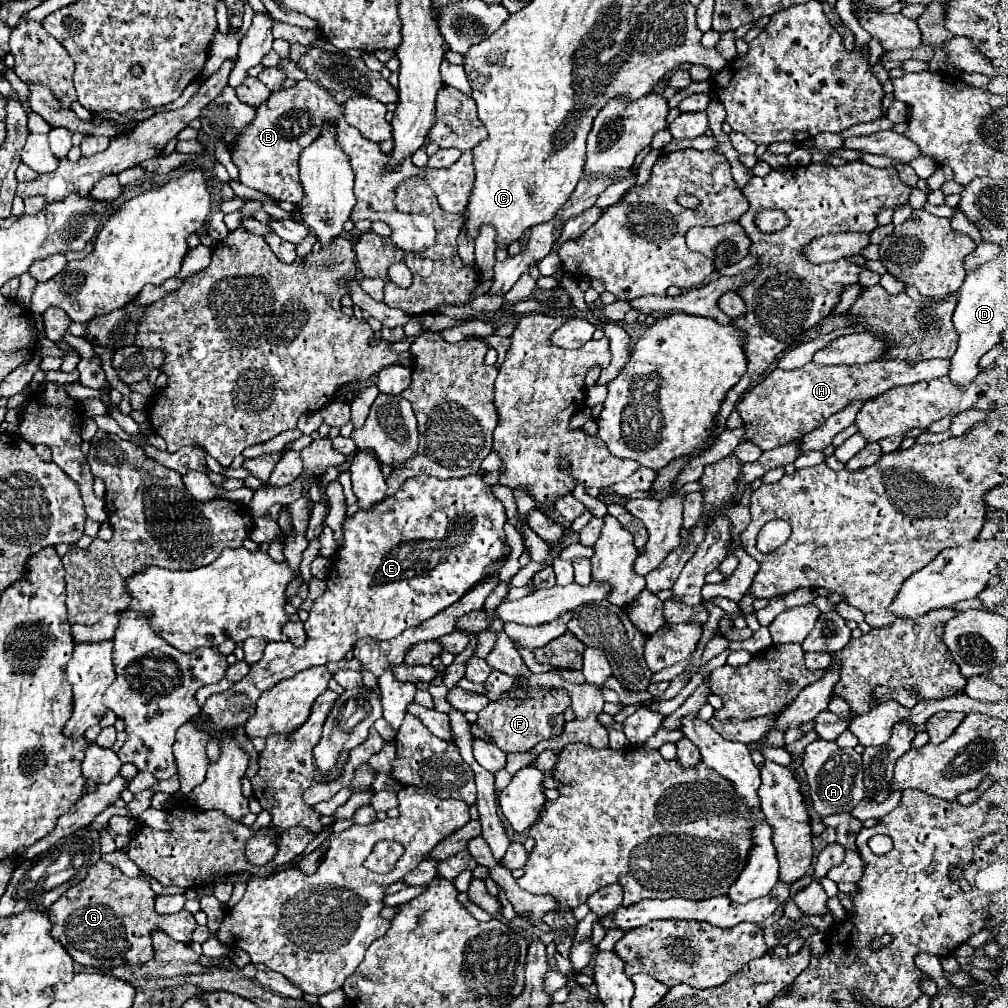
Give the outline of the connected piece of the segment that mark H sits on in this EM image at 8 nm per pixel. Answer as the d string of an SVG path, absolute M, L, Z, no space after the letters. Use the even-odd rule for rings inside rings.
M898 359L894 361L874 361L858 367L842 367L842 365L816 365L808 363L800 369L784 371L774 369L762 383L744 393L736 411L744 421L744 437L742 441L750 441L758 445L762 451L776 449L786 445L802 435L820 427L830 415L838 413L842 407L852 401L868 401L880 393L886 393L898 385L912 385L918 381L928 381L936 377L944 377L950 371L950 359L930 359L916 365L906 365Z

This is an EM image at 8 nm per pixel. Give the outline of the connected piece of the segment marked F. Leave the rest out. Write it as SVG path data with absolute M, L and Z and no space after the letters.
M518 675L514 687L526 689L526 697L500 697L498 701L488 703L484 711L478 713L476 725L486 729L492 741L504 753L528 753L540 741L562 735L562 727L566 723L564 711L570 707L570 697L566 689L536 689L528 685L524 675Z

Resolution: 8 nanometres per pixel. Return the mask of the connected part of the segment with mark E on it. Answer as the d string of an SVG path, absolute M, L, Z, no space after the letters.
M476 471L462 479L438 479L432 475L418 475L408 479L394 495L386 497L370 515L358 511L344 521L344 547L338 551L330 577L326 579L328 589L314 601L306 629L306 643L296 647L288 642L270 642L264 649L264 657L252 665L250 675L234 683L228 691L212 695L200 709L206 717L202 731L220 735L226 729L244 725L256 711L258 697L272 689L278 681L294 677L296 673L340 661L362 637L372 639L394 639L410 627L434 617L442 609L450 607L472 587L498 573L504 559L510 555L504 533L506 513L504 505L494 497L492 487L484 483L484 471Z

